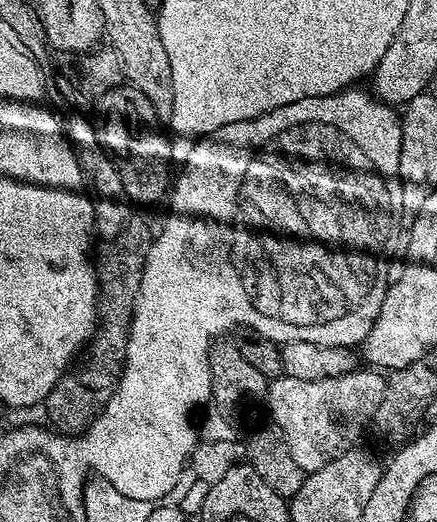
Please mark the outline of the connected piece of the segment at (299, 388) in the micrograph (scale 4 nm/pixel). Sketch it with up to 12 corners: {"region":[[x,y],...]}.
{"region":[[283,374],[264,403],[307,473],[353,448],[386,381]]}

